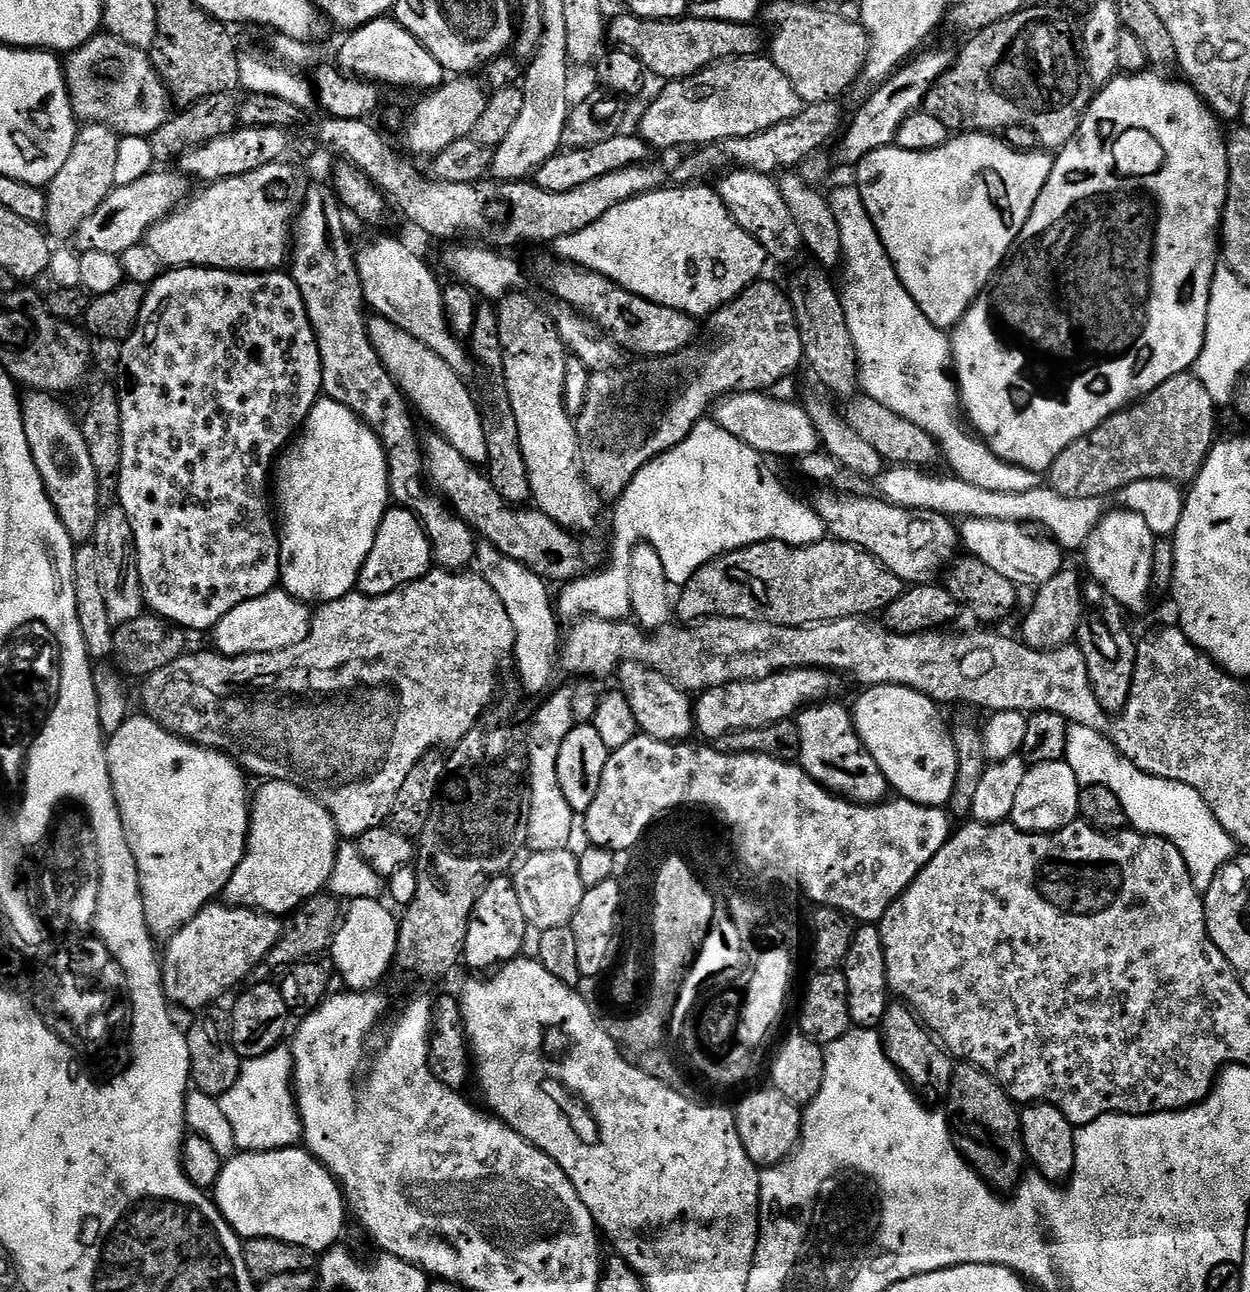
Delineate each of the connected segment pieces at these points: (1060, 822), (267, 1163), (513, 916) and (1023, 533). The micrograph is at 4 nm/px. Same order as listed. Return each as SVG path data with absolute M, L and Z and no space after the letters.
M1064 760L1034 764L1027 769L1015 795L1010 822L1020 832L1047 834L1073 823L1080 816L1079 796L1082 787Z
M293 1146L290 1148L279 1148L278 1150L270 1150L269 1152L240 1152L233 1154L223 1161L220 1173L216 1179L216 1186L214 1189L214 1203L216 1208L223 1214L224 1221L234 1229L236 1235L244 1240L253 1240L254 1238L274 1238L282 1242L290 1242L302 1246L307 1252L313 1254L323 1254L329 1248L341 1243L342 1237L340 1235L344 1232L344 1212L346 1216L346 1201L343 1191L336 1179L323 1164L319 1164L316 1159L312 1157L312 1153L303 1146Z
M507 875L496 876L478 894L474 902L474 910L468 919L468 929L466 930L466 942L464 943L463 963L469 964L472 968L477 968L477 973L484 974L487 968L491 970L499 969L521 955L525 950L526 941L530 936L530 925L526 922L526 914L522 914L522 906L518 903L518 890L515 883Z
M969 516L959 525L958 531L963 551L967 555L986 562L992 570L998 570L998 574L1002 574L1002 578L1010 578L1010 582L1021 589L1032 590L1050 582L1050 578L1057 576L1065 567L1065 553L1060 545L1047 535L1035 536L1032 533L1035 531L1031 527L1014 524L1009 520Z

